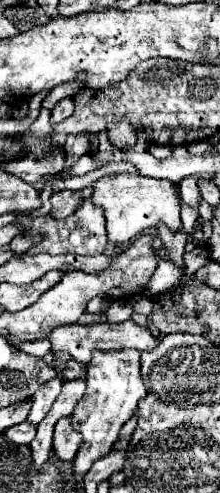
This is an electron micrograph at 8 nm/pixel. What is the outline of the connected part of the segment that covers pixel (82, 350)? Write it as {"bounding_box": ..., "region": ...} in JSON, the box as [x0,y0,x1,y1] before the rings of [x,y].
{"bounding_box":[50,319,160,365],"region":[[[132,319],[122,321],[122,323],[94,323],[88,327],[80,327],[80,325],[66,325],[66,327],[58,327],[58,331],[50,333],[50,341],[52,341],[52,353],[58,351],[68,351],[72,355],[72,359],[88,365],[90,363],[90,353],[94,349],[98,351],[120,351],[120,349],[138,349],[138,351],[152,351],[160,339],[154,337],[148,329],[138,327]]]}

